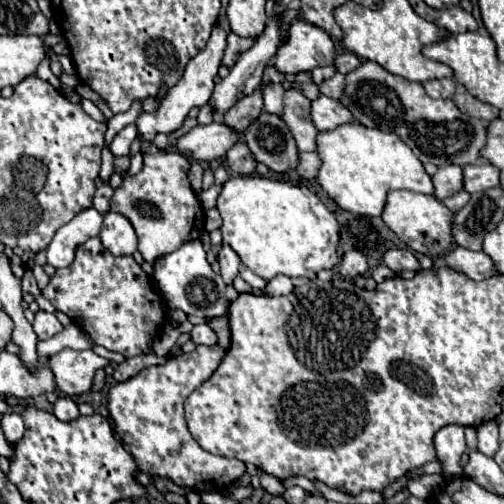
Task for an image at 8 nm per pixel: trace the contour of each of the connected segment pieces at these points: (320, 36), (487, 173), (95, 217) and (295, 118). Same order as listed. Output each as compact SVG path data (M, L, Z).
M294 21L288 25L286 41L280 45L274 57L274 67L280 73L290 75L322 65L332 65L334 57L336 49L328 33L316 25Z
M472 163L464 167L464 191L476 193L492 189L500 183L500 171L488 163Z
M94 207L80 211L72 221L64 223L50 241L46 249L48 265L52 265L54 269L68 267L74 261L74 251L90 237L98 237L100 229L102 213L98 213Z
M288 89L284 95L282 121L288 125L290 133L294 135L296 147L300 151L316 149L318 129L310 121L310 99L306 99L302 93L298 93L294 89Z

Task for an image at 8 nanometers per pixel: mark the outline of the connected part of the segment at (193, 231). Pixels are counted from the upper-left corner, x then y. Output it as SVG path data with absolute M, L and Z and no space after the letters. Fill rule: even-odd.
M144 143L144 165L136 175L124 175L122 185L114 189L110 197L110 211L124 215L136 235L138 251L146 263L154 263L158 257L172 253L182 243L198 239L204 233L204 211L188 183L190 163L180 153L160 153L156 145Z

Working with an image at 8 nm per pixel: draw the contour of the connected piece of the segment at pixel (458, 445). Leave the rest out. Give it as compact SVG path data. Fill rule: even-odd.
M446 425L434 435L436 459L442 465L444 477L462 477L464 469L460 465L460 455L466 451L464 427Z

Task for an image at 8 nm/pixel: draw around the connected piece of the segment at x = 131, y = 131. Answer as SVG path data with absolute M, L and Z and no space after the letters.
M126 125L126 127L114 137L114 141L110 143L112 155L116 155L116 157L126 157L128 151L130 151L130 143L134 141L134 137L136 137L136 127L134 127L134 125Z

